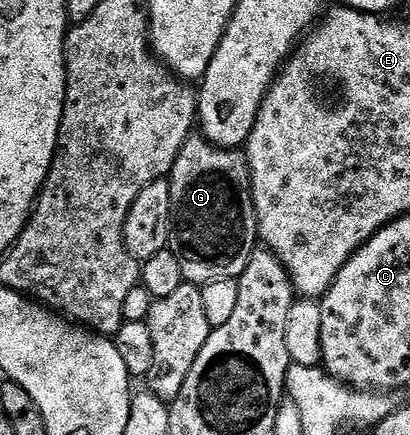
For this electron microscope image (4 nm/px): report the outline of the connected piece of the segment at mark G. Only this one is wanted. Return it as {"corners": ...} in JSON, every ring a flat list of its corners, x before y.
{"corners":[[204,135,190,136,183,143,167,178,171,187,171,228,167,248,179,259,186,282,195,286,215,283,219,279,236,281,247,267,253,250,258,248,257,212,249,180,249,158,241,149,220,149]]}

